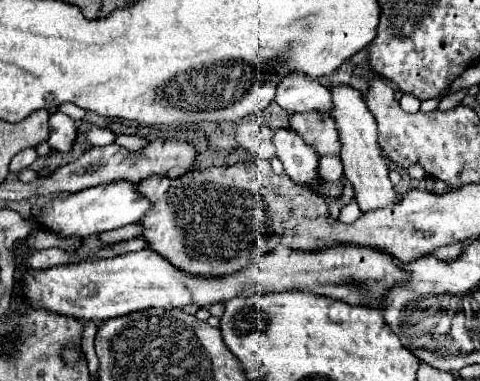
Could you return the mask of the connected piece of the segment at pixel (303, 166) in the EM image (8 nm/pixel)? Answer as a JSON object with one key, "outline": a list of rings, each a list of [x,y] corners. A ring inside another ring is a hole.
{"outline":[[[287,128],[273,130],[273,144],[287,176],[301,184],[307,184],[309,188],[315,188],[315,192],[319,192],[321,196],[329,196],[329,200],[343,192],[343,182],[323,182],[319,178],[319,154],[309,148],[297,132]]]}

